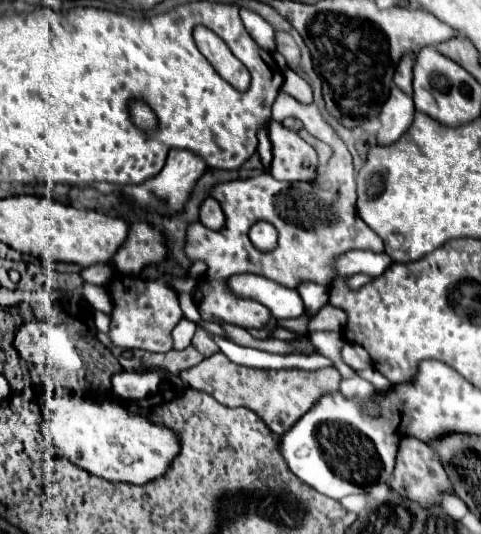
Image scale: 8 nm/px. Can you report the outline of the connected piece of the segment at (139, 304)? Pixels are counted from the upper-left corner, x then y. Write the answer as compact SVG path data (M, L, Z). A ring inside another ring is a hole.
M115 270L109 280L107 294L111 296L113 302L109 338L115 346L121 346L125 350L137 348L147 352L169 352L173 348L171 330L184 317L178 293L174 289L159 280L145 282L139 276L131 276Z

